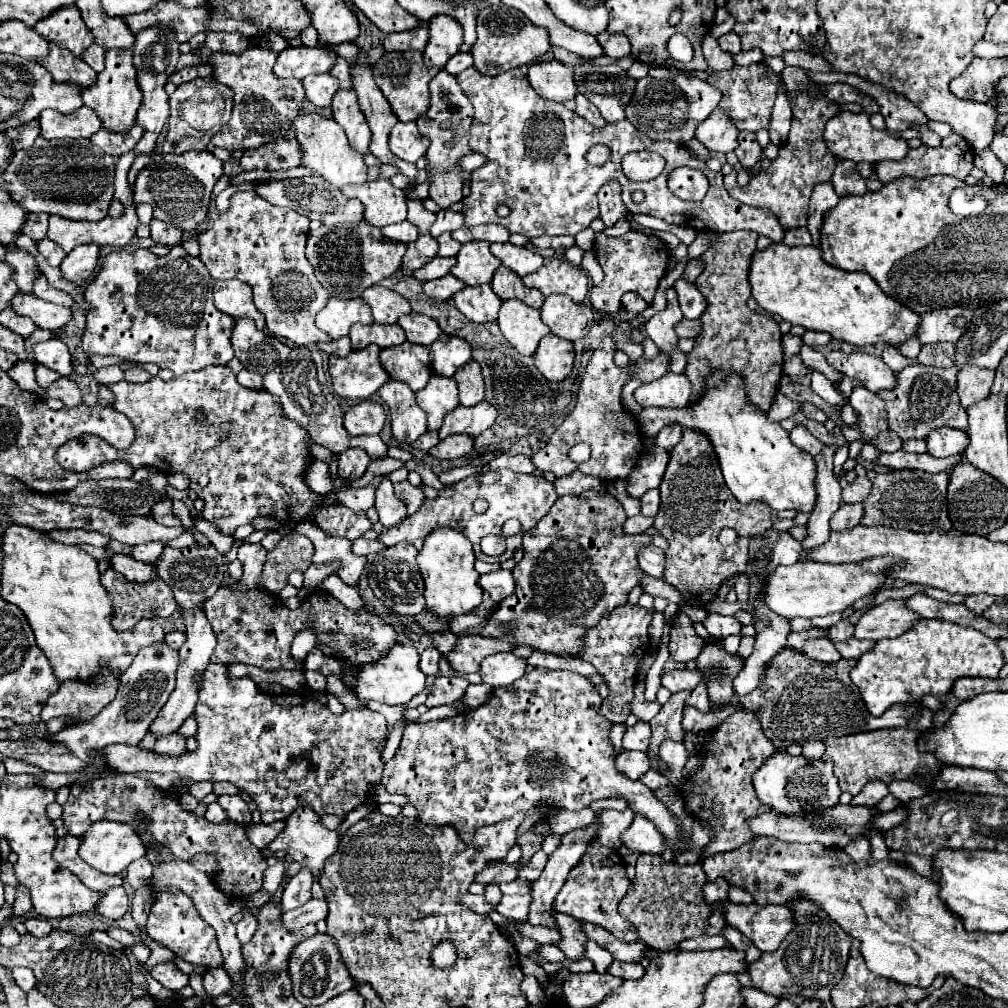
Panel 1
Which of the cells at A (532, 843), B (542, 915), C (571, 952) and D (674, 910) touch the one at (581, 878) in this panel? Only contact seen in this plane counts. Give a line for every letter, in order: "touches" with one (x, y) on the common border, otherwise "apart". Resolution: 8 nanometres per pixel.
A: apart
B: touches (568, 874)
C: touches (569, 915)
D: touches (627, 919)

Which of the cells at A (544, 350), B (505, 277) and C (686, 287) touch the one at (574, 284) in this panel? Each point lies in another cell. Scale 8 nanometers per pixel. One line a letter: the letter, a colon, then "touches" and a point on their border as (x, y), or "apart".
A: apart
B: touches (524, 283)
C: apart

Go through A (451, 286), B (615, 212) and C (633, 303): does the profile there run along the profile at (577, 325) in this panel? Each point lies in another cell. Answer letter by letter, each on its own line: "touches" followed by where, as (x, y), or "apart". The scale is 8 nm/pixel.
A: apart
B: apart
C: apart

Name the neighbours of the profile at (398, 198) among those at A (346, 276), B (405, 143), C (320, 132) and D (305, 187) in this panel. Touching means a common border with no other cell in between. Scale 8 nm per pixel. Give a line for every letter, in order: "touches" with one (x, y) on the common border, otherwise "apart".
A: touches (371, 225)
B: apart
C: touches (353, 184)
D: touches (356, 199)

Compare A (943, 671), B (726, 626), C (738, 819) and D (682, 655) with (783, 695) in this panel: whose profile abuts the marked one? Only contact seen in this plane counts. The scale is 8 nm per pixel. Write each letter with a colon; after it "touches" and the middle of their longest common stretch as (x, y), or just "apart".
A: touches (862, 696)
B: apart
C: touches (760, 726)
D: apart

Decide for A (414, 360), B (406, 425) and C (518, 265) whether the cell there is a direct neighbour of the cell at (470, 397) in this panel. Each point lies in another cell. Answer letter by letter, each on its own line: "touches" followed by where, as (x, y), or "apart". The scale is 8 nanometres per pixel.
A: apart
B: apart
C: apart

